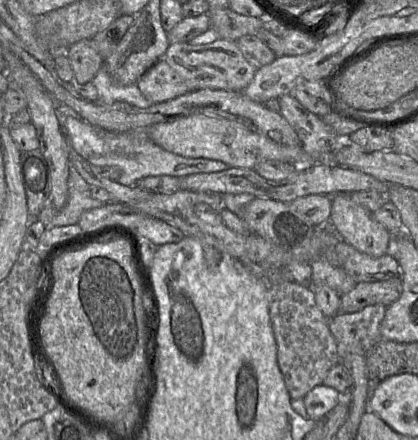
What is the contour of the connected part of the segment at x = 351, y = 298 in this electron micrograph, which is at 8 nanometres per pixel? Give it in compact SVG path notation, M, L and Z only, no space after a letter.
M399 277L356 283L351 291L341 295L339 313L353 313L375 304L389 306L401 296L402 290Z

